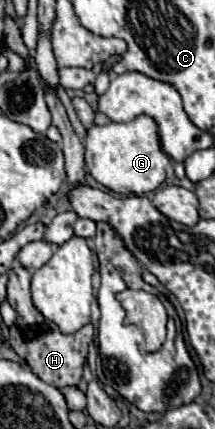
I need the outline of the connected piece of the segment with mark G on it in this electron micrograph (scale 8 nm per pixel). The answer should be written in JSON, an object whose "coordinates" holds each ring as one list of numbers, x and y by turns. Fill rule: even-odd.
{"coordinates":[[137,116,131,122,111,122,107,126,93,126,85,138,85,166,87,172,105,188,129,196,147,194,165,182,165,168,169,156,161,150,157,124,149,116]]}

